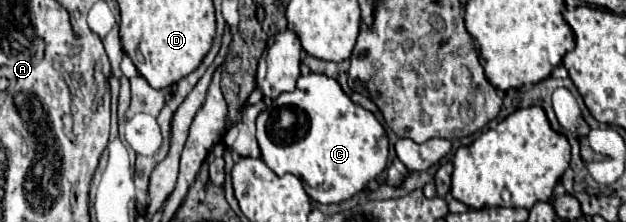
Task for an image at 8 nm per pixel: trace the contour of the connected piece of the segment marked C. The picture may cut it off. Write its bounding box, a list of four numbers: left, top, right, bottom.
[256,73,388,203]

